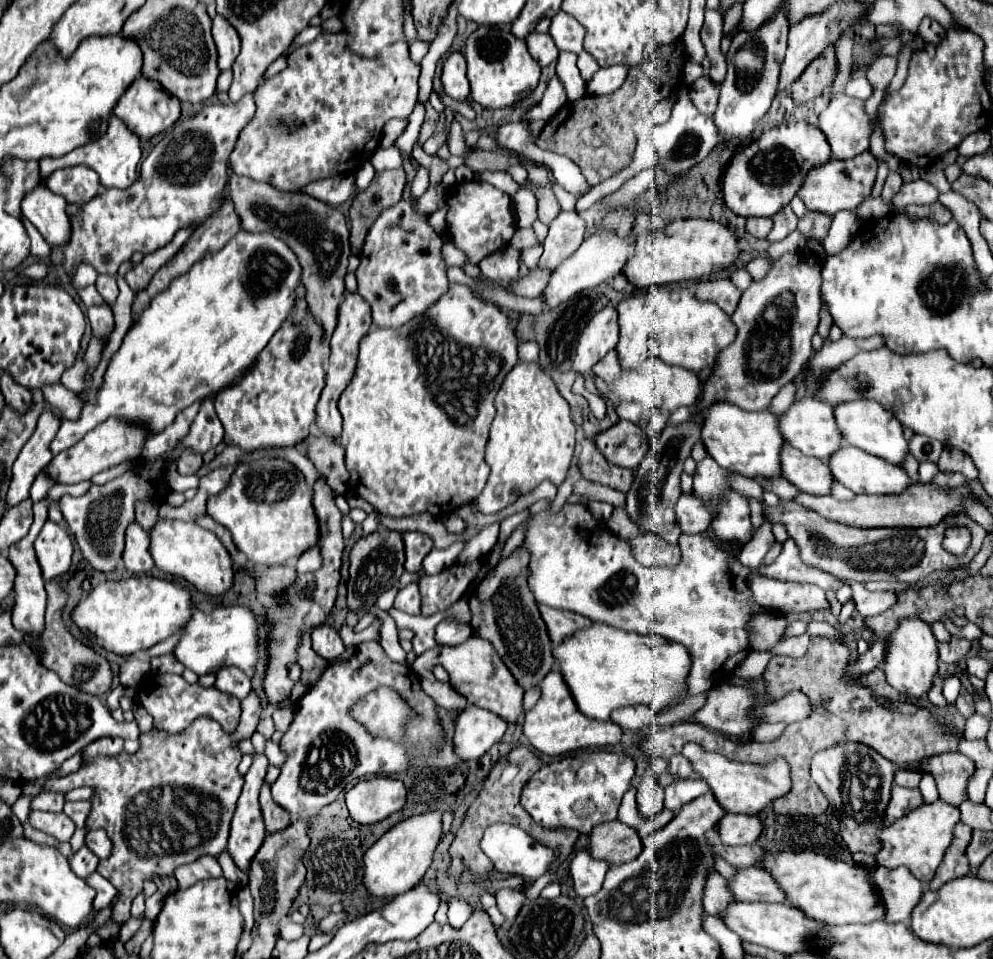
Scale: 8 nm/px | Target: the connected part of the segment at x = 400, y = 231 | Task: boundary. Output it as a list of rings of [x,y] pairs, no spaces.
[[[402,200],[392,210],[384,210],[372,224],[360,252],[360,266],[356,270],[358,294],[370,304],[376,328],[408,324],[412,318],[426,314],[448,290],[446,264],[440,254],[442,238],[428,226],[426,216],[414,214],[412,206],[414,200]]]

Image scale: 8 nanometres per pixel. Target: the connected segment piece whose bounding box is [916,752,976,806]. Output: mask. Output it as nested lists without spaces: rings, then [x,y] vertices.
[[[948,752],[930,758],[926,764],[920,764],[916,770],[930,772],[936,778],[940,800],[952,806],[960,806],[960,802],[966,800],[966,784],[968,778],[974,774],[976,766],[964,754]]]

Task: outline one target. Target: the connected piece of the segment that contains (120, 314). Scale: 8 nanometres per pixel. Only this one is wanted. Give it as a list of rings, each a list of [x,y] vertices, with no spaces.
[[[117,275],[117,284],[119,287],[119,295],[115,305],[112,308],[115,320],[115,328],[110,335],[109,342],[102,354],[102,362],[98,364],[98,370],[94,370],[94,376],[92,376],[92,388],[88,390],[88,394],[84,396],[84,402],[90,402],[96,400],[96,390],[100,388],[102,384],[102,376],[104,376],[104,370],[108,366],[108,362],[112,360],[112,356],[119,349],[122,340],[130,327],[131,318],[131,306],[134,300],[134,292],[128,286],[124,275]]]

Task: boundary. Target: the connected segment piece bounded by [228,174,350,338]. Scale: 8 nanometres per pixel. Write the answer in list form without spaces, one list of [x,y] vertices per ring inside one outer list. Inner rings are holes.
[[[232,174],[230,180],[230,198],[234,202],[240,226],[246,232],[270,232],[276,238],[284,240],[300,260],[302,266],[302,284],[306,288],[306,302],[310,314],[324,330],[324,338],[330,338],[336,328],[338,308],[344,296],[344,276],[350,256],[348,244],[348,226],[344,216],[316,200],[306,192],[282,192],[264,182],[254,182],[250,178]],[[326,218],[326,228],[324,228]]]

